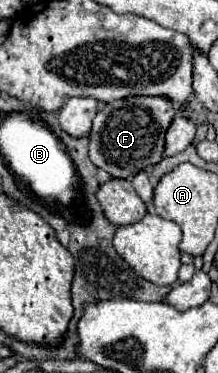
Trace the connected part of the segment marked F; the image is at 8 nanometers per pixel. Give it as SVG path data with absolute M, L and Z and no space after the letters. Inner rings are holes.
M131 96L105 104L95 120L89 134L89 158L97 168L111 172L115 178L135 176L139 170L157 164L163 158L165 132L175 116L175 108L167 98L153 96Z

